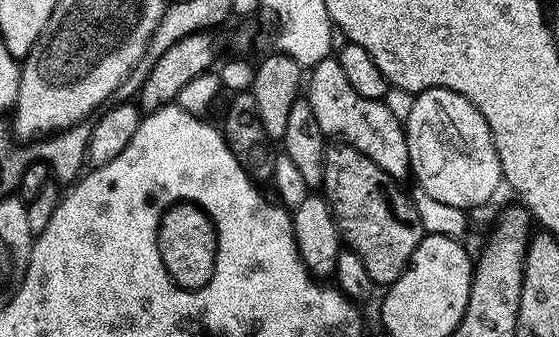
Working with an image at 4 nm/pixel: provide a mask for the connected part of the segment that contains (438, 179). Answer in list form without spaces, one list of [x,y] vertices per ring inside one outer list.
[[[428,89],[416,94],[413,98],[411,115],[404,121],[407,151],[409,152],[409,168],[416,188],[427,191],[431,199],[439,199],[439,203],[447,203],[462,211],[470,211],[476,205],[489,201],[497,188],[502,188],[501,164],[495,151],[495,143],[491,139],[491,131],[487,127],[487,119],[475,111],[475,107],[463,95],[446,89]]]

